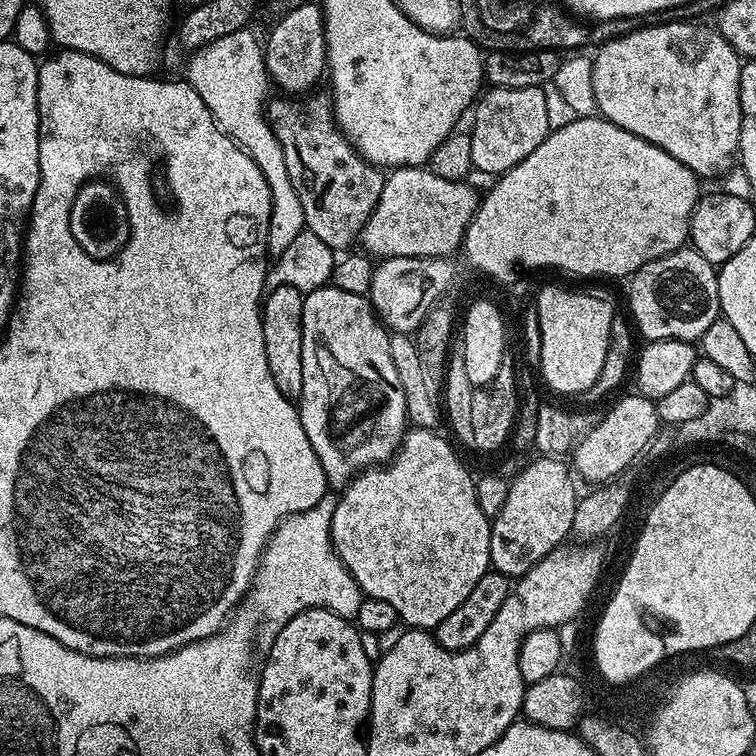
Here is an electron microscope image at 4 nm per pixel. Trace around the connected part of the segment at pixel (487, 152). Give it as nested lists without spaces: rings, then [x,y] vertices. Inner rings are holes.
[[[542,86],[538,87],[489,87],[478,99],[472,115],[474,122],[469,129],[470,156],[473,169],[479,174],[504,175],[518,162],[534,152],[545,141],[551,128],[547,119],[546,96]]]

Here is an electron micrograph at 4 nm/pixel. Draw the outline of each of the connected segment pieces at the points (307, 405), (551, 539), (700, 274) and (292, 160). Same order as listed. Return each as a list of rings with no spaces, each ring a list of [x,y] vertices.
[[[330,282],[313,292],[304,293],[302,306],[302,394],[298,401],[298,411],[302,430],[306,430],[306,438],[310,438],[310,446],[314,446],[314,454],[318,454],[318,462],[322,462],[322,470],[326,474],[329,485],[333,489],[343,489],[359,473],[385,463],[399,448],[405,432],[409,431],[410,421],[406,410],[406,394],[402,394],[402,381],[398,378],[398,369],[394,367],[394,358],[390,358],[390,332],[382,323],[372,307],[372,301],[362,294],[350,294],[346,290],[338,290]]]
[[[537,455],[535,459],[509,483],[506,506],[490,520],[491,567],[509,578],[525,576],[546,554],[561,547],[569,539],[574,522],[578,491],[569,465],[554,456]]]
[[[685,246],[679,248],[676,252],[671,252],[666,254],[662,258],[657,260],[651,260],[646,262],[638,269],[638,271],[633,272],[630,279],[627,281],[628,284],[628,308],[632,311],[632,316],[630,315],[631,323],[634,325],[635,331],[640,332],[644,335],[643,339],[645,341],[649,340],[687,340],[689,342],[699,341],[702,334],[706,334],[706,329],[712,325],[715,320],[721,319],[722,313],[720,310],[720,299],[718,298],[718,282],[716,281],[717,269],[710,262],[706,262],[706,258],[702,258],[702,254],[698,254],[695,248],[691,246]]]
[[[280,94],[277,95],[277,100],[276,97],[269,99],[266,119],[278,138],[278,146],[282,146],[290,182],[294,182],[294,190],[298,190],[305,229],[318,234],[318,238],[322,238],[322,242],[326,242],[326,246],[333,250],[348,250],[352,243],[355,245],[359,241],[360,231],[366,226],[370,214],[374,214],[374,206],[378,206],[378,198],[382,198],[386,176],[375,164],[362,159],[352,143],[340,133],[336,116],[332,113],[331,99],[327,95],[312,95],[316,94]]]

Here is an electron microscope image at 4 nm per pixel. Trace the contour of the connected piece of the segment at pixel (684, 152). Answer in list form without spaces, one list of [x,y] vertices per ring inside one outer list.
[[[673,22],[668,24],[653,24],[643,26],[637,32],[628,30],[624,35],[613,38],[599,45],[595,49],[596,56],[592,60],[593,66],[593,92],[597,99],[599,115],[608,120],[614,126],[622,126],[630,134],[666,150],[670,158],[678,158],[682,166],[686,166],[694,173],[697,178],[704,176],[720,176],[728,167],[732,160],[737,159],[740,151],[740,70],[742,67],[742,58],[726,42],[726,38],[715,27],[707,28],[704,24],[692,24],[693,22]]]

